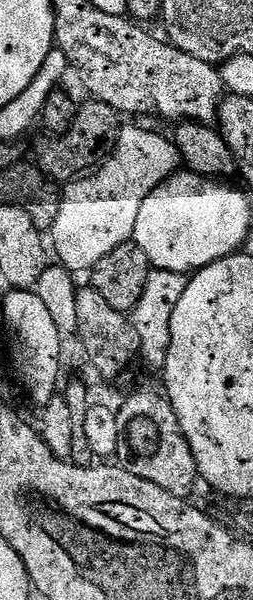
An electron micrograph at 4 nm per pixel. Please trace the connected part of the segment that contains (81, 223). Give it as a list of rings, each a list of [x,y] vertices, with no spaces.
[[[129,126],[126,130],[125,127],[118,129],[117,142],[113,145],[112,154],[88,176],[82,176],[64,187],[59,216],[55,216],[55,224],[51,231],[51,250],[56,261],[70,272],[92,271],[93,266],[99,264],[103,256],[107,256],[107,252],[132,239],[135,220],[139,216],[139,208],[143,208],[143,200],[147,200],[152,190],[159,188],[178,173],[181,165],[177,145],[166,135],[164,138],[153,130],[143,130],[139,126]]]

